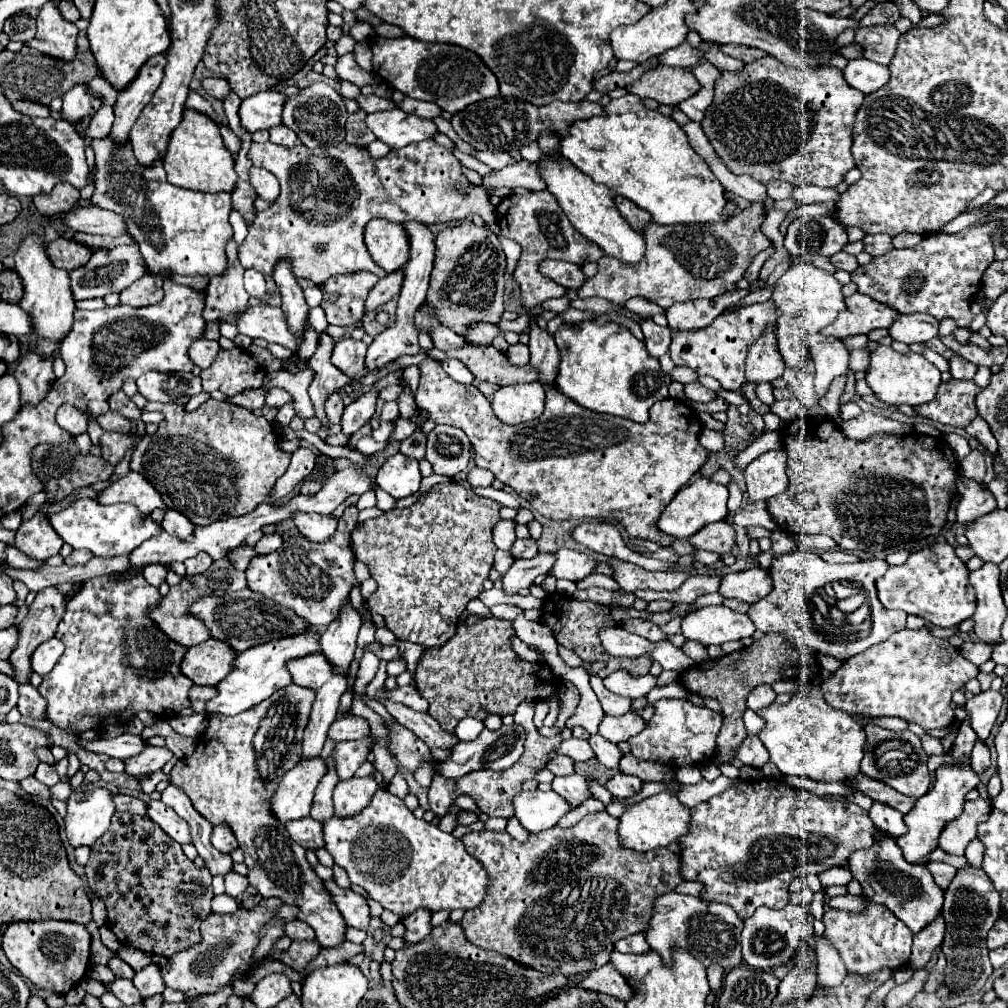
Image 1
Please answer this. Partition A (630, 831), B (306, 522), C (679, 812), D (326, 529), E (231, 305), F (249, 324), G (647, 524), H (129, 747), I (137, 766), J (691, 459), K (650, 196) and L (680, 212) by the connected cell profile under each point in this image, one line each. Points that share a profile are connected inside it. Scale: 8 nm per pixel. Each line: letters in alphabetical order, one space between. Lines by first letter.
A C
B D
E
F
G J
H
I
K L

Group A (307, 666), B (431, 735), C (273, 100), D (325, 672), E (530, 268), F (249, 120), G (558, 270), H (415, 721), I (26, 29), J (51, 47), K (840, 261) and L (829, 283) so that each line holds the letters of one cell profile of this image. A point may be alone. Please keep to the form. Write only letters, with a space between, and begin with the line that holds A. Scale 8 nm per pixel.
A D
B H
C F
E
G
I
J
K
L

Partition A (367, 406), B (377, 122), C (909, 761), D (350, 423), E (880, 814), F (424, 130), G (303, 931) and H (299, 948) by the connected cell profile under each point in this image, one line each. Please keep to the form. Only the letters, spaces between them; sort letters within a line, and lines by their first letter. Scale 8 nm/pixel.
A D
B F
C
E
G
H

